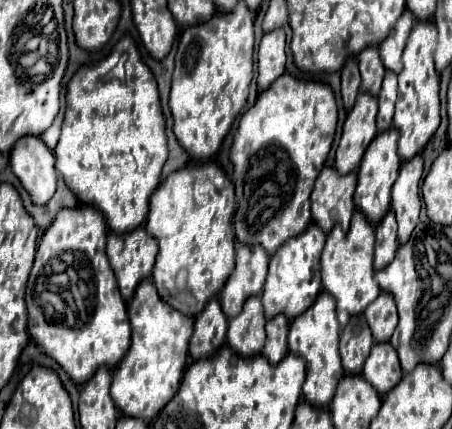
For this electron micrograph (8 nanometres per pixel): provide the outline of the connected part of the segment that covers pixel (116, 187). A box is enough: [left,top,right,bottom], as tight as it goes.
[54,43,168,233]

